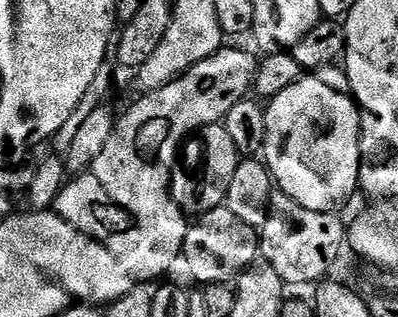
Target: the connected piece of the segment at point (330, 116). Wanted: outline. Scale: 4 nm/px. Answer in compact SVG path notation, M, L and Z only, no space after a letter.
M339 65L324 66L321 70L314 71L313 74L305 74L303 78L298 79L294 84L290 84L290 88L286 88L286 92L278 92L278 96L270 99L264 111L266 116L266 140L262 151L262 161L268 167L269 172L272 173L273 183L278 187L279 193L290 196L290 200L302 204L302 208L310 208L310 212L331 214L339 211L341 209L339 206L352 193L357 193L360 190L360 111L360 107L356 105L356 100L348 89L348 77L344 75L343 69Z

